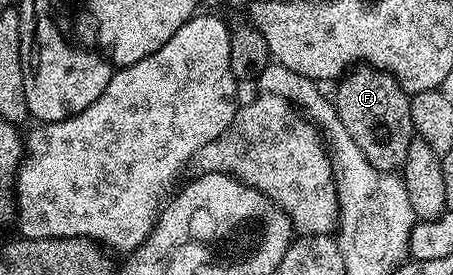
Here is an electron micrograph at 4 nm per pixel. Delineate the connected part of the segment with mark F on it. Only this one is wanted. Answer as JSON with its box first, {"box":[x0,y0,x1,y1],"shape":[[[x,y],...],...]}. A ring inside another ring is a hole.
{"box":[332,68,416,172],"shape":[[[373,68],[351,69],[334,88],[332,101],[338,123],[345,128],[348,136],[352,136],[368,164],[387,172],[401,168],[408,156],[408,144],[416,136],[410,111],[411,95],[392,75]]]}

